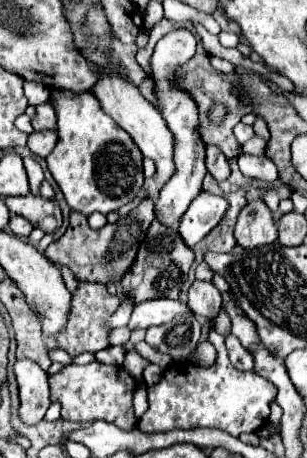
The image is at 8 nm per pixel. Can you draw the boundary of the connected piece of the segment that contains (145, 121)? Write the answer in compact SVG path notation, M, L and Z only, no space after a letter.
M114 62L98 64L98 66L94 68L94 72L98 74L98 80L96 80L92 92L94 92L94 96L98 98L102 110L104 110L120 128L124 128L124 130L132 136L132 140L136 142L136 146L140 148L140 152L142 152L144 156L152 158L154 164L156 164L156 174L154 174L152 182L150 182L150 180L144 180L144 186L142 186L142 189L138 192L137 197L118 210L120 216L127 216L144 198L154 198L154 196L158 196L162 184L166 184L166 180L174 174L174 160L172 160L172 156L174 156L174 144L172 144L172 140L174 140L174 138L172 138L172 132L168 130L164 118L160 116L160 112L140 94L140 90L118 70L118 66L116 66Z

